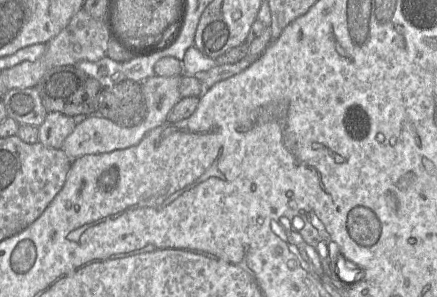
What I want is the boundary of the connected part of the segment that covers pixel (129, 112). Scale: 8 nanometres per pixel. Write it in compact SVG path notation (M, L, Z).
M124 80L103 87L98 111L84 115L101 116L124 127L140 125L147 115L147 104L141 82Z

